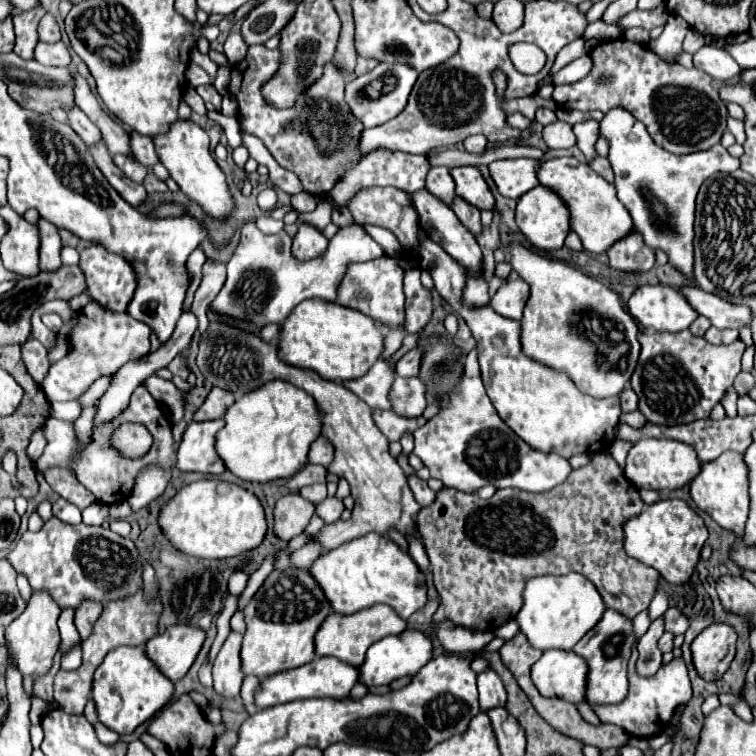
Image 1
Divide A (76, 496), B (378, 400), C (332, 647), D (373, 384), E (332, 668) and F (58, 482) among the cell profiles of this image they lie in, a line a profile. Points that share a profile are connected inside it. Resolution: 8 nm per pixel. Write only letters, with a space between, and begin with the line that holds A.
A F
B D
C
E

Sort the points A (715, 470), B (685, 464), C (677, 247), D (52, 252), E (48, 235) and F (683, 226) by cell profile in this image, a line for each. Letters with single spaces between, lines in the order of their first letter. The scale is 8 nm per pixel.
A
B
C F
D E

